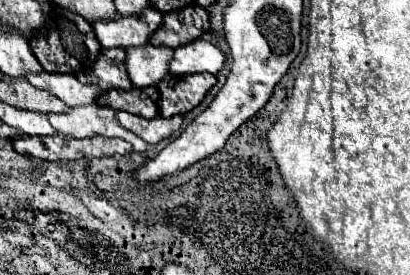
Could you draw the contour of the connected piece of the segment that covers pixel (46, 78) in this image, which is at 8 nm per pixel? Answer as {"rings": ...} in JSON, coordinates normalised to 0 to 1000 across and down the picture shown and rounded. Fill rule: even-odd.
{"rings":[[[98,258],[98,265],[68,265],[63,287],[83,316],[122,331],[141,360],[151,360],[166,389],[180,389],[190,375],[229,375],[234,353],[249,338],[244,316],[205,309],[176,265],[171,273],[151,273],[151,265]]]}

